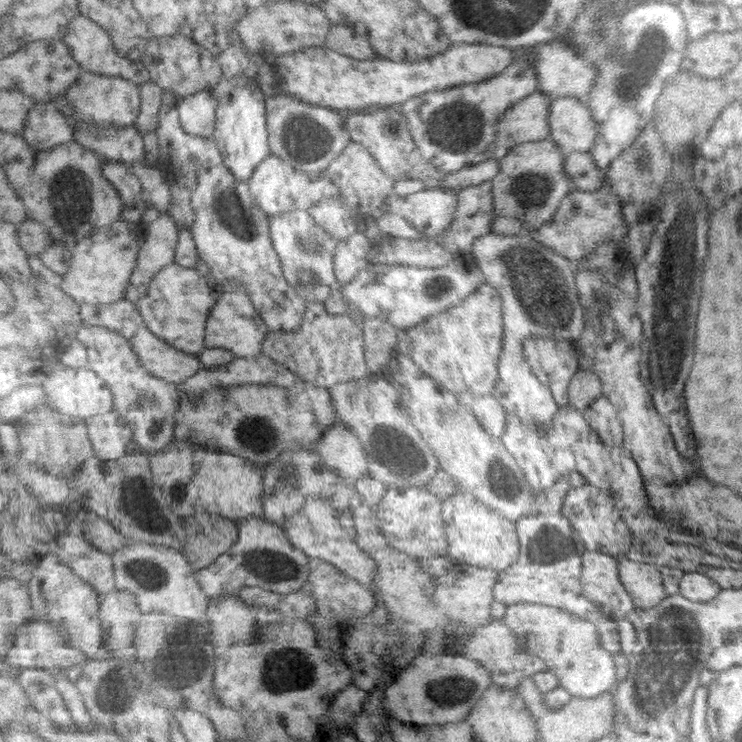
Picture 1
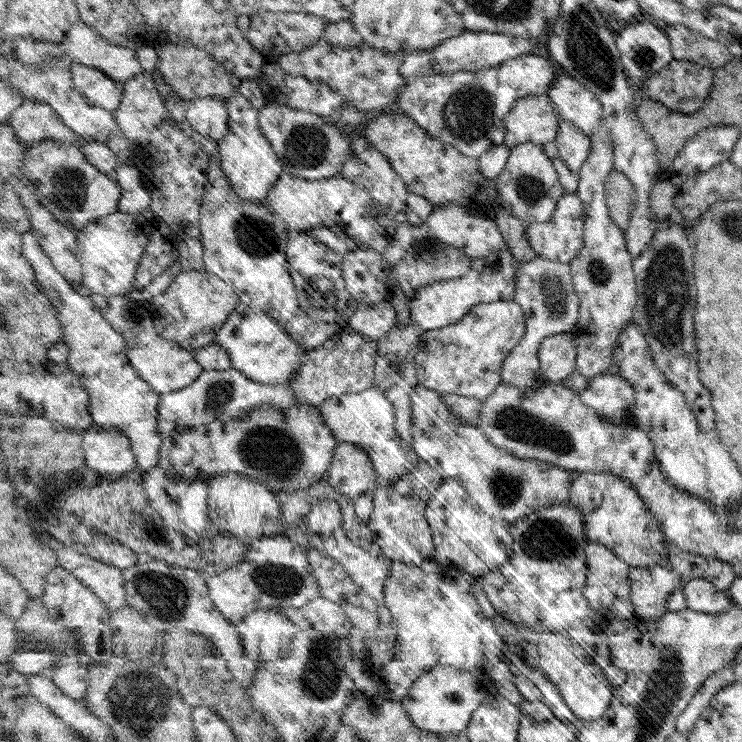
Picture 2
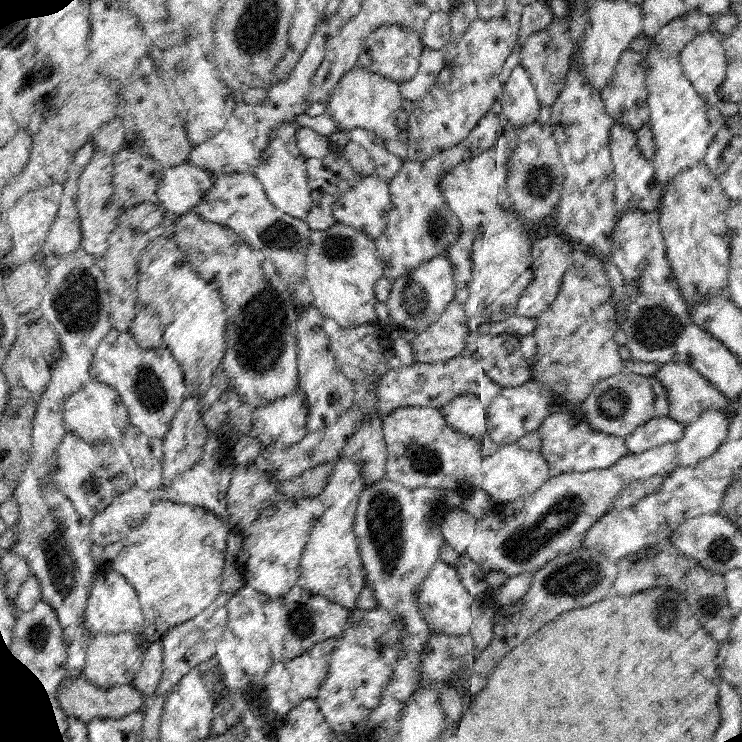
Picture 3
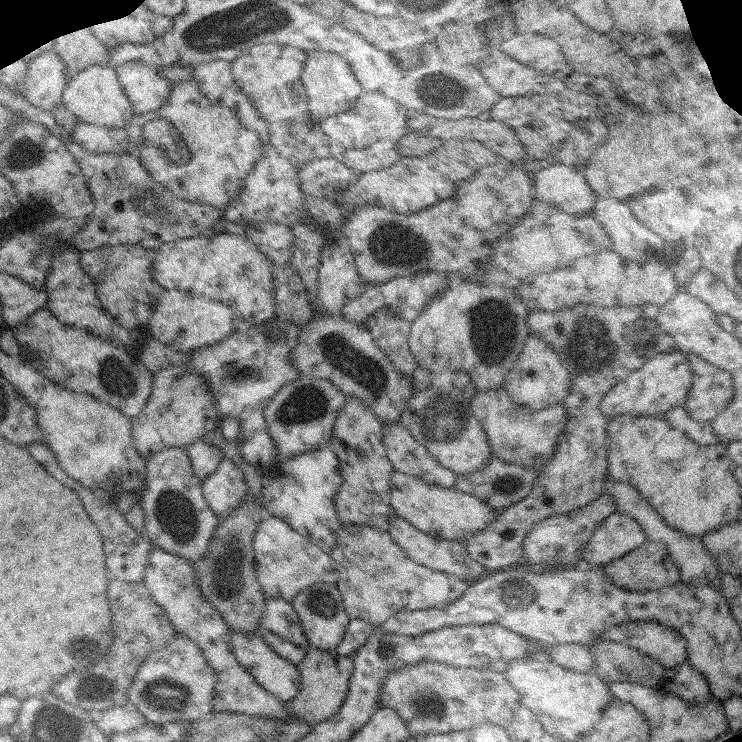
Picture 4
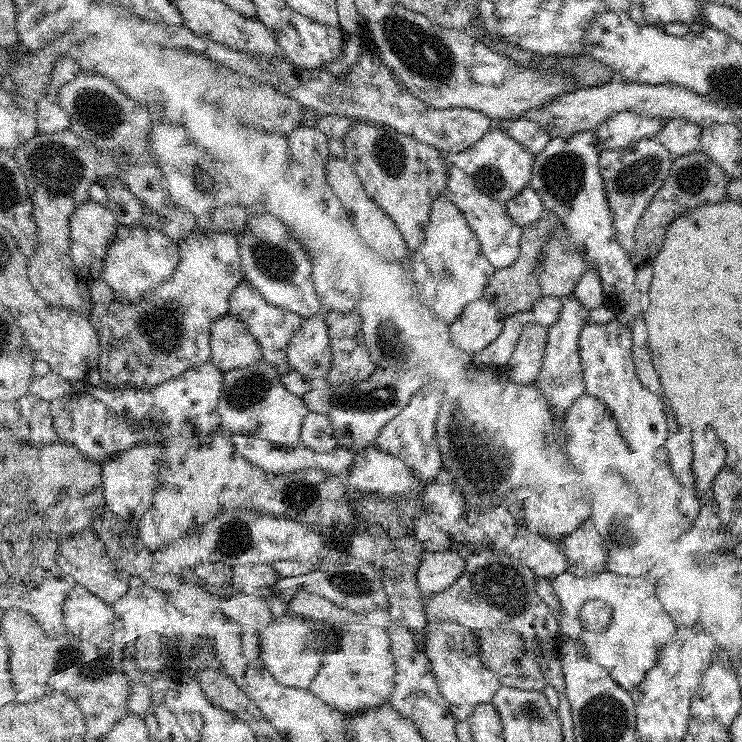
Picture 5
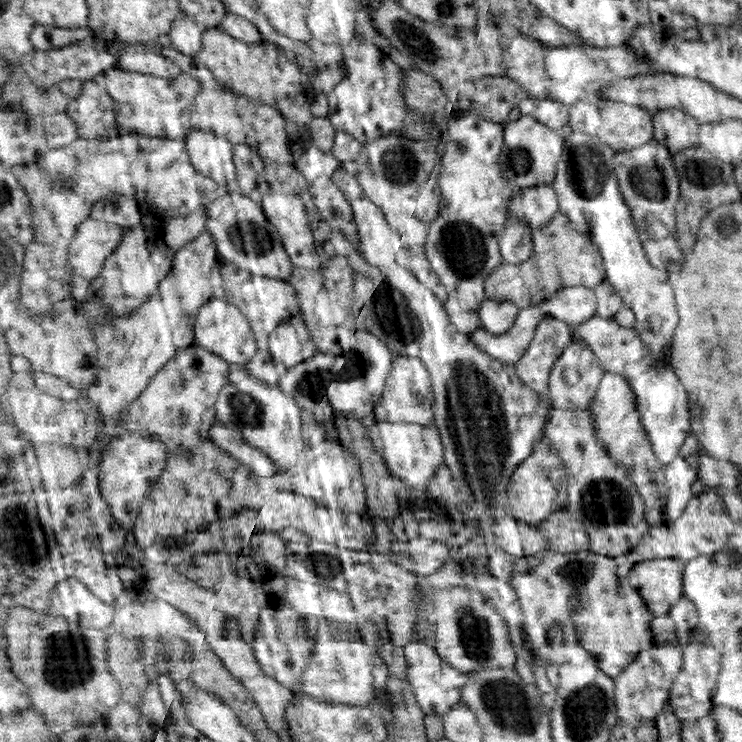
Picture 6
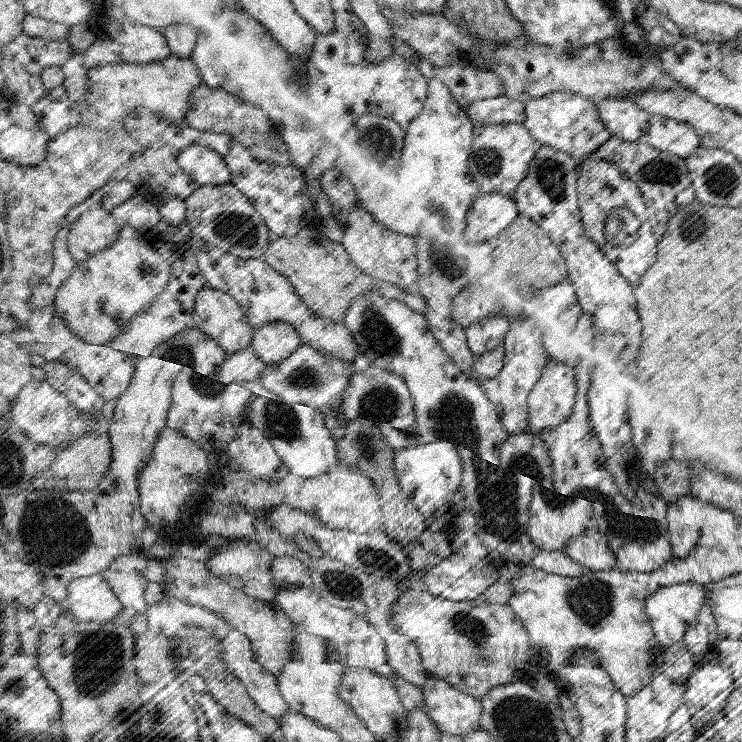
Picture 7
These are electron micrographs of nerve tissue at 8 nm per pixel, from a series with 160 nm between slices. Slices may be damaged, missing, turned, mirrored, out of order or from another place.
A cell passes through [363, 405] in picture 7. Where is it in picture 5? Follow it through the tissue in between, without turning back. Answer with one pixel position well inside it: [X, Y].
[411, 434]

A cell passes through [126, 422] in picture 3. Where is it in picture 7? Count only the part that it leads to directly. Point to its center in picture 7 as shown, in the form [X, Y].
[311, 683]

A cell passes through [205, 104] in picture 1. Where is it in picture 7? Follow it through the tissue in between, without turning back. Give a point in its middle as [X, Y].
[208, 168]

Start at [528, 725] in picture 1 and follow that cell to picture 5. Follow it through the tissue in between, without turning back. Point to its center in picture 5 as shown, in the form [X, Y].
[534, 731]

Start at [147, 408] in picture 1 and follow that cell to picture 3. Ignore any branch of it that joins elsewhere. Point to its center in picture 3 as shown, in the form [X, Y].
[236, 150]

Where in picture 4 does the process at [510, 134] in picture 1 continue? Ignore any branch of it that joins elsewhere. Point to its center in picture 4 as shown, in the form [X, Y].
[323, 680]

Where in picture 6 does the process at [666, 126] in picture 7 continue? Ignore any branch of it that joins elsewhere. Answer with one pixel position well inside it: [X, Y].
[730, 141]

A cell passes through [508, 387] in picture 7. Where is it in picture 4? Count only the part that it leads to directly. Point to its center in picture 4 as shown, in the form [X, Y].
[203, 457]

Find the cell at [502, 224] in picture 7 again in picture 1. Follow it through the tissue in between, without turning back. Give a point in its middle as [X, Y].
[572, 126]

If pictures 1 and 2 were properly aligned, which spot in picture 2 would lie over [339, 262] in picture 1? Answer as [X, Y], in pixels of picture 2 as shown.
[363, 276]

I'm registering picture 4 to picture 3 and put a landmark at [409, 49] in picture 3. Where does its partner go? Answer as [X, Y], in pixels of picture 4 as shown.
[719, 418]

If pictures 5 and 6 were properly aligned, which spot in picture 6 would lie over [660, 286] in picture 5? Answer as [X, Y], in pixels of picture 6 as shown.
[694, 285]

